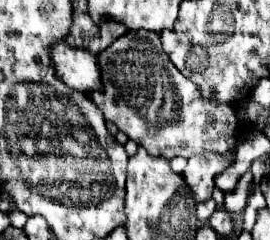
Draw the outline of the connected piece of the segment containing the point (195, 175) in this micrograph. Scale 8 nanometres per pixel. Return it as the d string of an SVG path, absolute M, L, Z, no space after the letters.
M206 153L188 159L188 165L182 173L186 179L186 185L190 185L190 191L194 193L196 203L202 203L212 197L214 189L214 177L224 171L230 165L232 153L218 155L218 153Z

